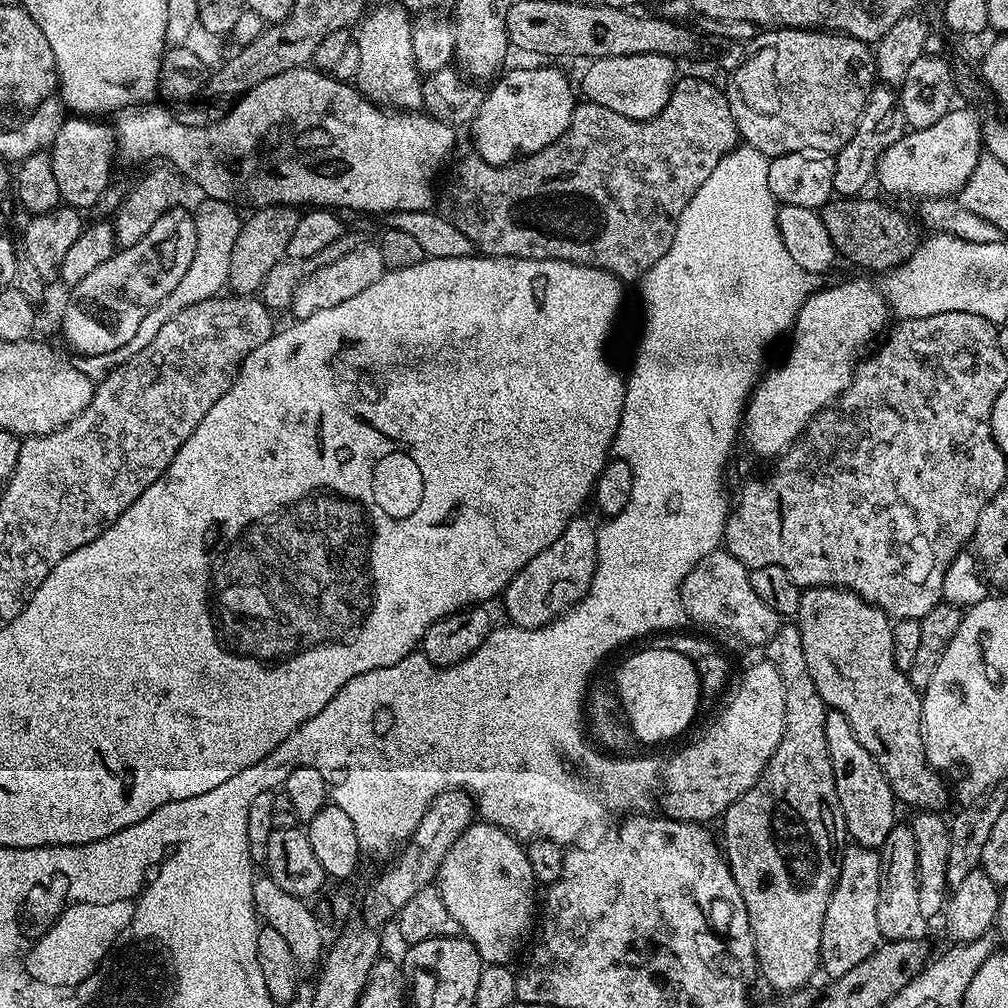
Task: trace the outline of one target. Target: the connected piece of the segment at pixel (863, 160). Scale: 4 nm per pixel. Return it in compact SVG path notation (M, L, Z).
M876 86L868 94L864 113L856 124L854 134L846 146L834 156L834 186L833 193L840 198L856 198L868 183L873 183L876 168L880 165L882 154L903 138L906 131L902 106L897 89L892 86Z

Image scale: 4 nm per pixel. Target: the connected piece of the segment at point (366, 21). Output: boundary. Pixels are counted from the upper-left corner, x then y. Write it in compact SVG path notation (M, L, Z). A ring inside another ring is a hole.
M398 2L380 4L369 11L358 25L360 33L354 36L354 47L358 50L358 74L354 84L361 94L380 105L385 110L420 110L424 107L424 81L414 62L414 42L412 41L412 21L408 9Z

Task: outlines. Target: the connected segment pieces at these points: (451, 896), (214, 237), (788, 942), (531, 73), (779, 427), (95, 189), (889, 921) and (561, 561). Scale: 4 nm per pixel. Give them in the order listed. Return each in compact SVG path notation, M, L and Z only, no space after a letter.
M473 822L442 858L438 887L442 902L446 902L446 910L454 914L463 935L475 946L481 961L485 965L508 964L511 956L520 948L520 939L527 934L532 924L532 903L538 891L525 845L516 837L503 832L496 824Z
M204 198L201 201L200 209L195 209L194 212L198 246L194 246L194 259L190 261L186 274L182 274L178 286L174 286L174 290L170 290L170 294L166 294L166 298L162 298L162 302L158 302L158 306L154 306L154 310L150 310L150 314L142 318L138 331L134 333L134 338L130 338L130 342L126 342L126 346L101 356L83 357L78 364L81 372L93 378L103 377L119 364L126 363L134 354L146 350L146 346L150 346L150 341L154 339L154 334L158 334L158 330L162 330L162 326L166 326L166 322L170 322L170 318L178 314L178 310L186 310L186 306L194 306L194 302L206 302L210 297L219 296L225 291L230 254L234 250L234 242L238 242L242 216L226 200Z
M781 623L780 629L774 634L774 638L766 645L767 663L774 664L778 670L778 674L782 674L782 690L786 690L786 722L784 723L784 733L782 734L782 742L778 742L778 746L774 750L774 754L770 758L770 762L764 768L763 774L758 778L758 782L754 782L754 786L750 790L746 790L746 794L742 794L742 798L738 798L731 806L725 810L722 817L724 823L724 840L722 839L722 848L726 853L728 868L732 871L732 877L736 885L740 887L740 893L744 899L746 906L746 914L750 922L750 930L752 931L752 940L756 944L756 962L758 965L759 975L764 976L764 980L773 988L773 993L787 994L795 992L807 985L808 980L820 968L820 935L822 934L822 918L826 914L826 906L830 900L832 886L834 883L834 856L832 860L832 840L828 837L828 828L824 825L824 792L828 794L835 793L834 774L832 773L832 759L828 753L826 746L826 718L828 712L824 699L818 694L818 686L814 686L814 678L810 678L810 666L806 666L806 654L802 654L802 634L796 628L795 623Z
M510 68L499 77L500 84L493 83L493 88L487 89L482 106L470 125L472 140L476 143L475 155L481 156L487 164L512 164L523 156L529 156L553 144L570 126L570 118L578 103L578 96L572 93L567 78L558 69Z
M844 280L841 284L822 288L809 295L808 301L796 315L796 322L790 329L792 345L789 346L780 368L774 369L773 372L765 371L748 397L748 407L744 409L742 421L742 440L743 443L744 440L748 443L749 450L756 456L779 458L808 429L808 425L818 413L839 400L840 395L850 386L856 365L869 351L868 343L880 331L883 333L889 327L890 305L877 285L875 288L868 280Z
M79 114L65 119L50 145L54 178L58 181L58 194L67 207L77 210L95 209L99 196L110 186L112 156L114 160L114 132L107 123Z
M897 822L890 830L880 854L880 893L878 894L878 930L885 941L903 940L913 935L912 927L921 919L918 910L918 846L907 823Z
M584 514L577 515L576 519L568 523L566 530L562 530L558 538L554 538L549 548L542 550L542 554L534 554L534 558L530 558L530 562L526 562L522 570L518 570L516 577L505 586L502 593L504 612L512 619L509 621L515 627L541 628L551 624L556 617L563 616L573 604L578 603L586 595L596 569L596 530L597 525L591 524Z

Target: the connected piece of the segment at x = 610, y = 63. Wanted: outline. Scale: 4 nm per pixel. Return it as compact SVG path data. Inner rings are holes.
M620 55L595 57L582 76L583 96L589 103L606 106L631 120L656 117L668 104L678 83L677 61L666 55Z

